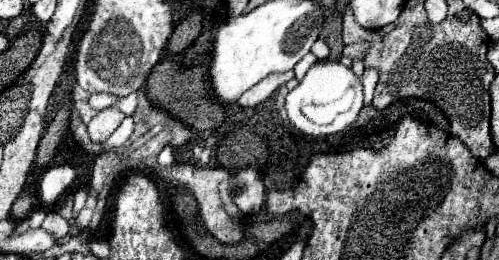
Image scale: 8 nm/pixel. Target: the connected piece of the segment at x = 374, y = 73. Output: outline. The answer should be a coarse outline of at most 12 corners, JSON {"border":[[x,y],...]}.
{"border":[[365,68],[362,76],[364,105],[371,104],[379,74]]}

